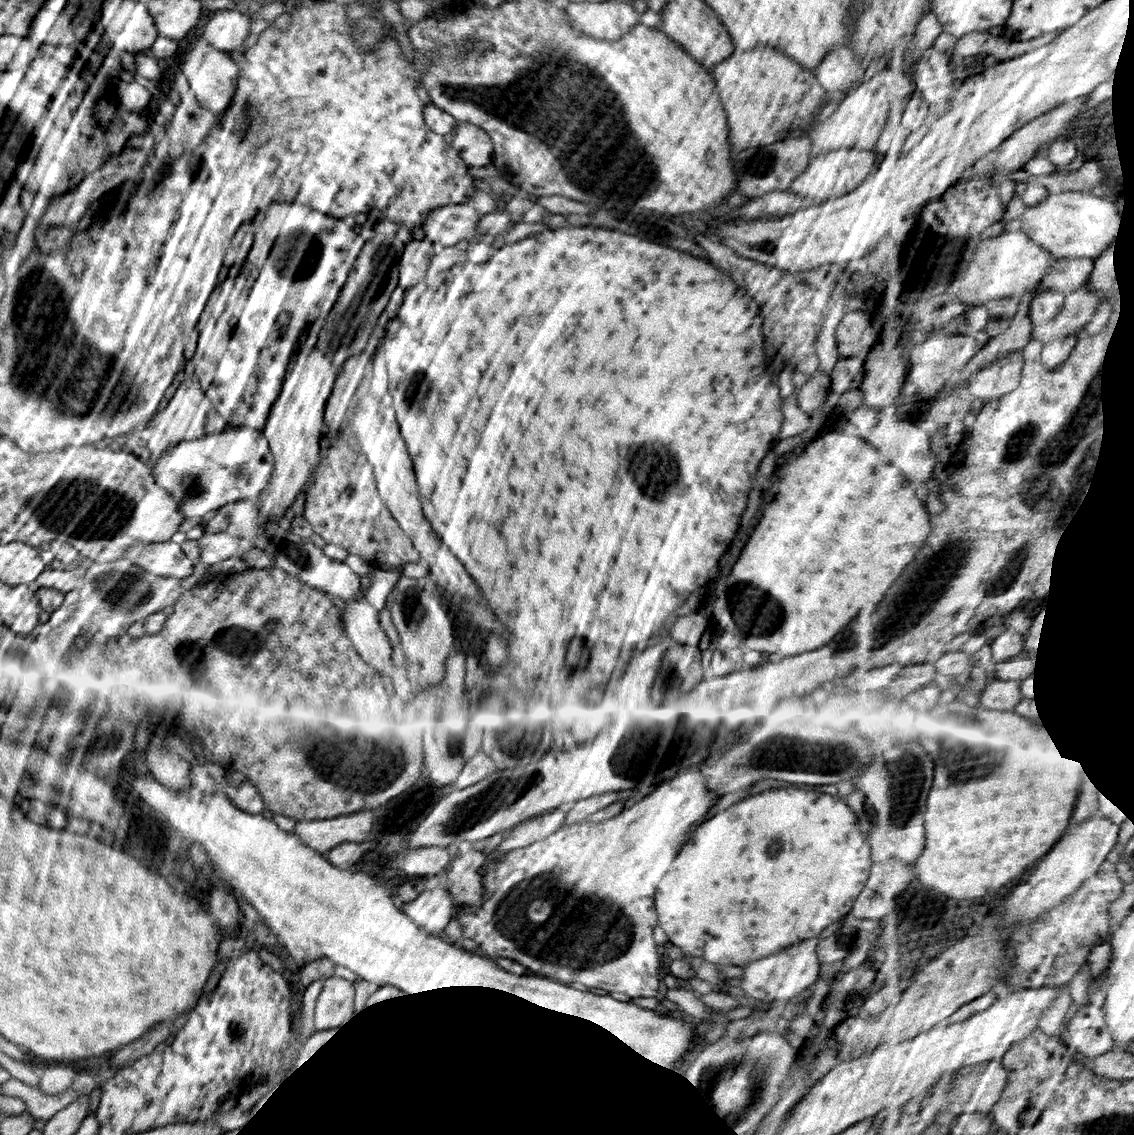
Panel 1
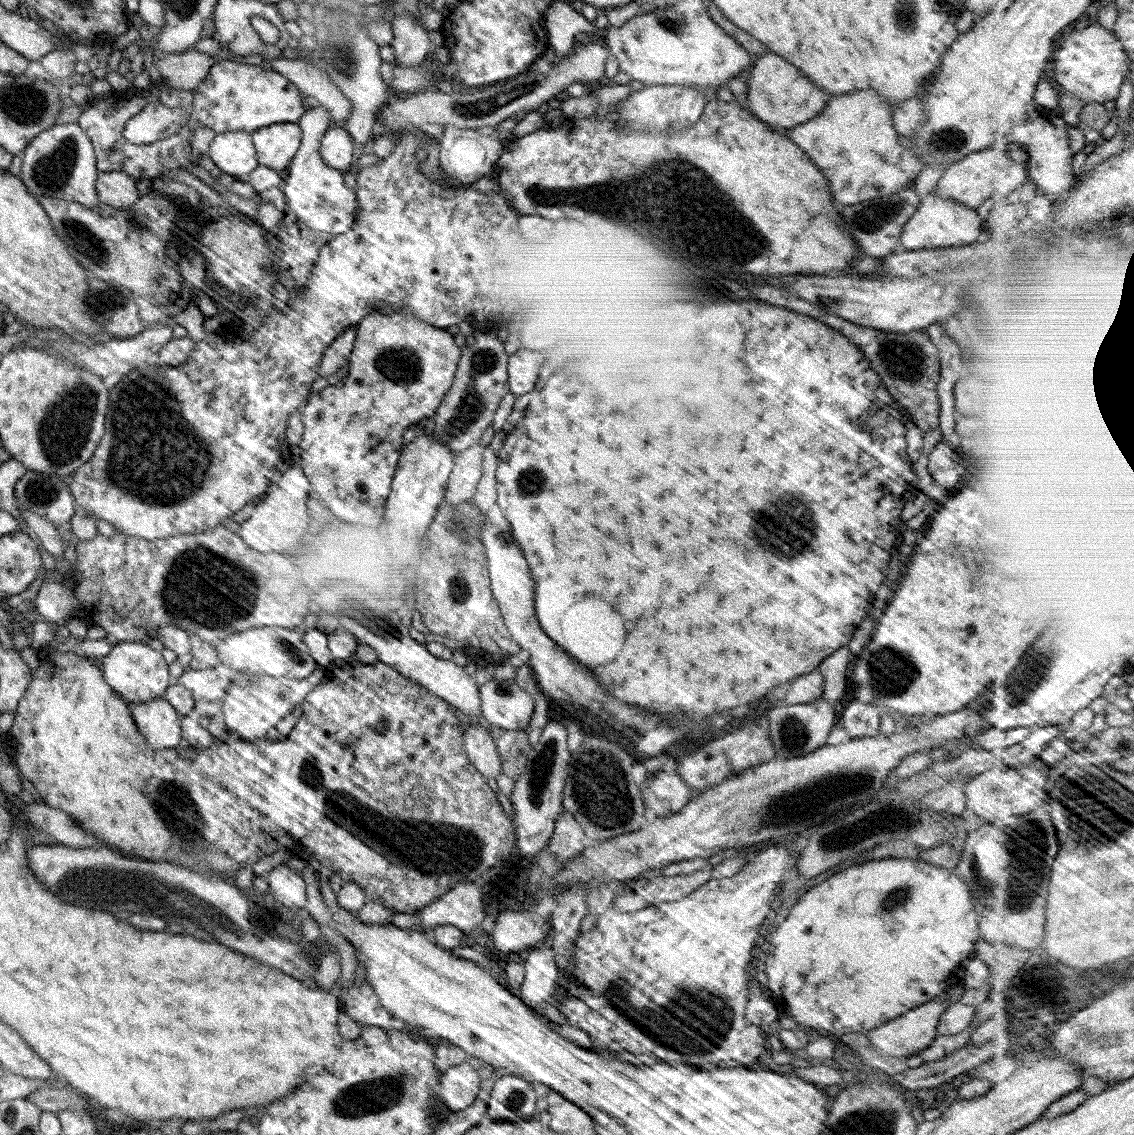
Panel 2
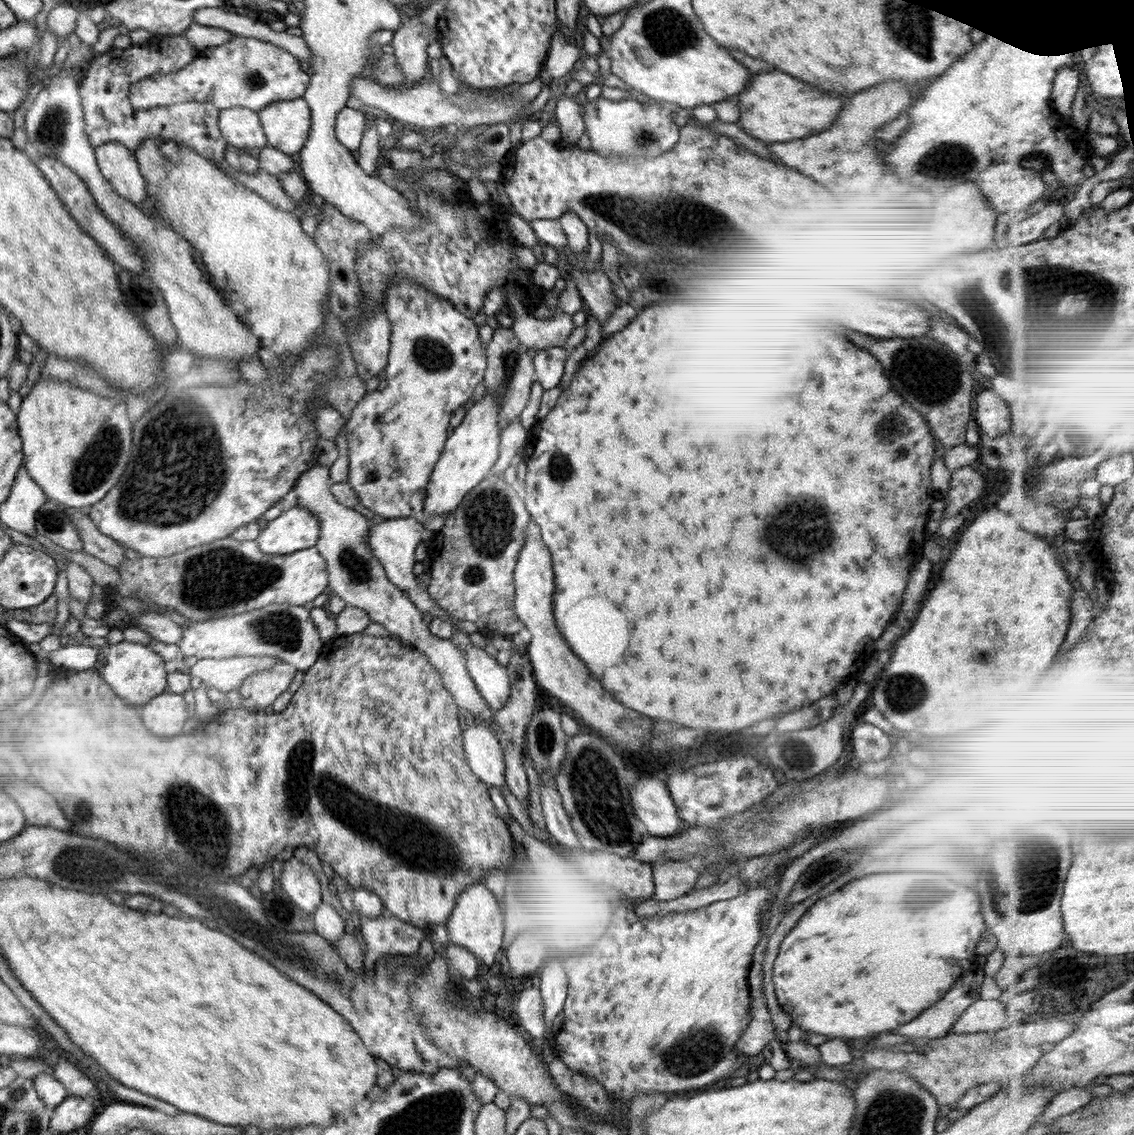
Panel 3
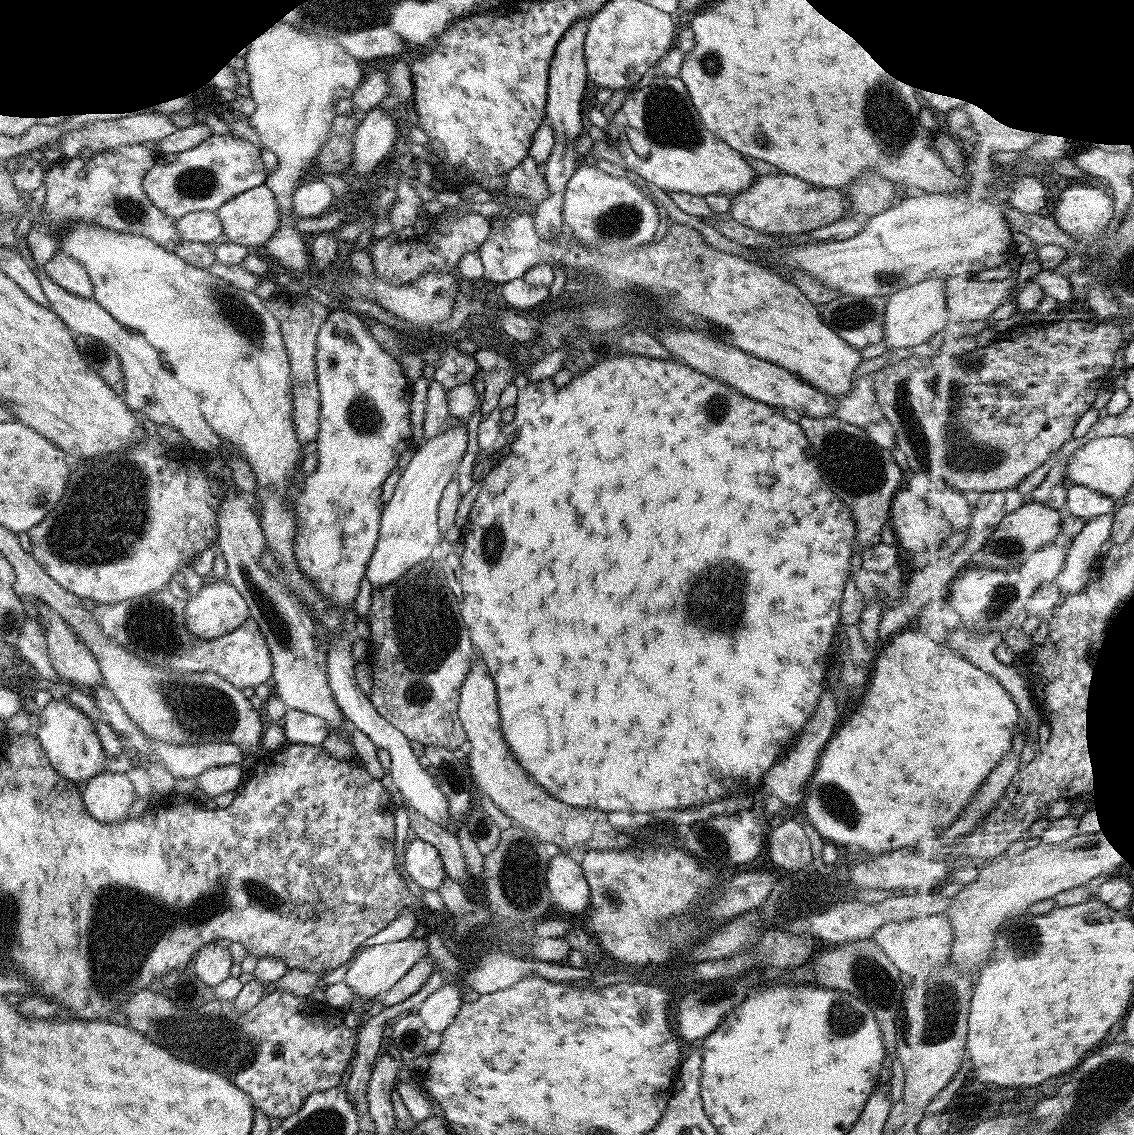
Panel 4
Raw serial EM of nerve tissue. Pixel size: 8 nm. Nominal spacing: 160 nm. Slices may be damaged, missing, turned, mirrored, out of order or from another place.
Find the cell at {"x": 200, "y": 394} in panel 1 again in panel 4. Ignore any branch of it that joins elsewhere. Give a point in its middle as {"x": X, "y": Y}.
{"x": 219, "y": 610}

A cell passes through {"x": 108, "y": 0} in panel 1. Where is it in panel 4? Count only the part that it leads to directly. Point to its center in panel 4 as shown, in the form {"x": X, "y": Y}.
{"x": 201, "y": 227}

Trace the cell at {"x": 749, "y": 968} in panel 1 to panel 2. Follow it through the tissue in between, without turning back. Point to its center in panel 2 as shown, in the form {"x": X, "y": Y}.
{"x": 914, "y": 1031}

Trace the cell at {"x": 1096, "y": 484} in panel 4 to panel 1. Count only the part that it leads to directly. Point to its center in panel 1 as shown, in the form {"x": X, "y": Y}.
{"x": 1004, "y": 266}

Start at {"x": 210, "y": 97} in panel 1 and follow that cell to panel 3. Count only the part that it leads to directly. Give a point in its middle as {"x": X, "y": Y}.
{"x": 342, "y": 9}

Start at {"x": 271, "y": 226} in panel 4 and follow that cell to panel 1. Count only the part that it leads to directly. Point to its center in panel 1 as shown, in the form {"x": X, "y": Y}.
{"x": 177, "y": 16}

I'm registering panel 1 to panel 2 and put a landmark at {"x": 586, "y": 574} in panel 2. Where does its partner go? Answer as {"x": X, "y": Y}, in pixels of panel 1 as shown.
{"x": 478, "y": 482}

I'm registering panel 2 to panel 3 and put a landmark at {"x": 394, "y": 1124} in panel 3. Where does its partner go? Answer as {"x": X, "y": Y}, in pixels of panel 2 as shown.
{"x": 372, "y": 1090}

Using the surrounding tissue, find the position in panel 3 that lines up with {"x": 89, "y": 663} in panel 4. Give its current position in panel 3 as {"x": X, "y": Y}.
{"x": 153, "y": 616}

